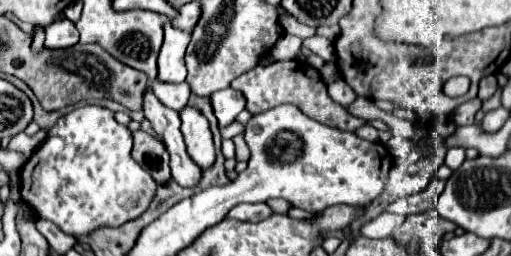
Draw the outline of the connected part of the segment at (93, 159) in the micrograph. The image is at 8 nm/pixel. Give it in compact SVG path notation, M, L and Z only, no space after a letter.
M100 106L76 108L56 122L42 146L20 168L22 198L28 202L36 218L50 220L72 236L90 234L100 226L120 226L132 218L138 218L156 196L154 178L132 160L130 150L130 130L114 120L112 110Z

